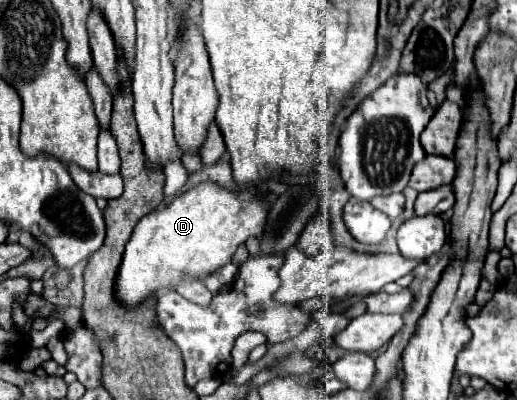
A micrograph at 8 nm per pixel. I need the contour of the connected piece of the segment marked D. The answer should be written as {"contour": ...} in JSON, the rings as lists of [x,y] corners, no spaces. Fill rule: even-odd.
{"contour":[[[200,184],[180,194],[164,210],[150,212],[136,224],[116,274],[114,298],[134,308],[158,292],[176,290],[186,278],[204,280],[226,266],[250,236],[262,238],[264,222],[266,198],[262,196],[240,198],[216,184]]]}

